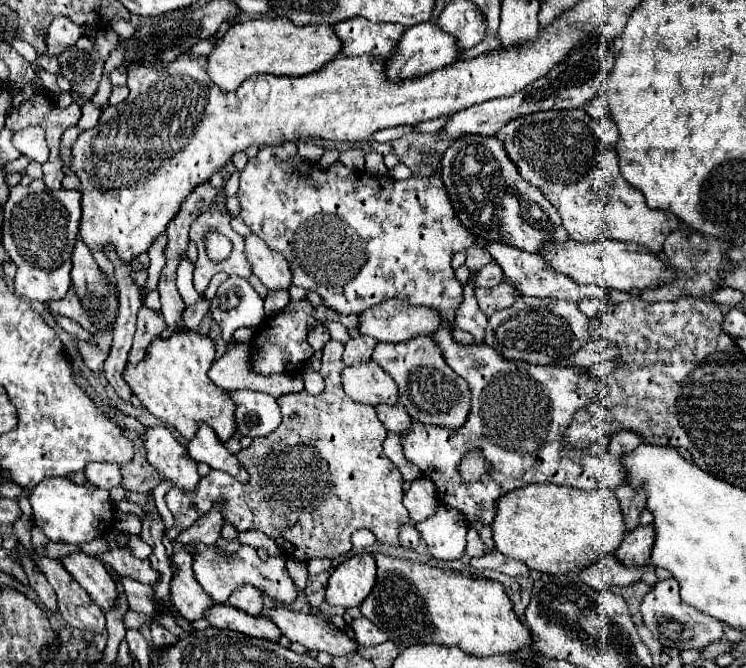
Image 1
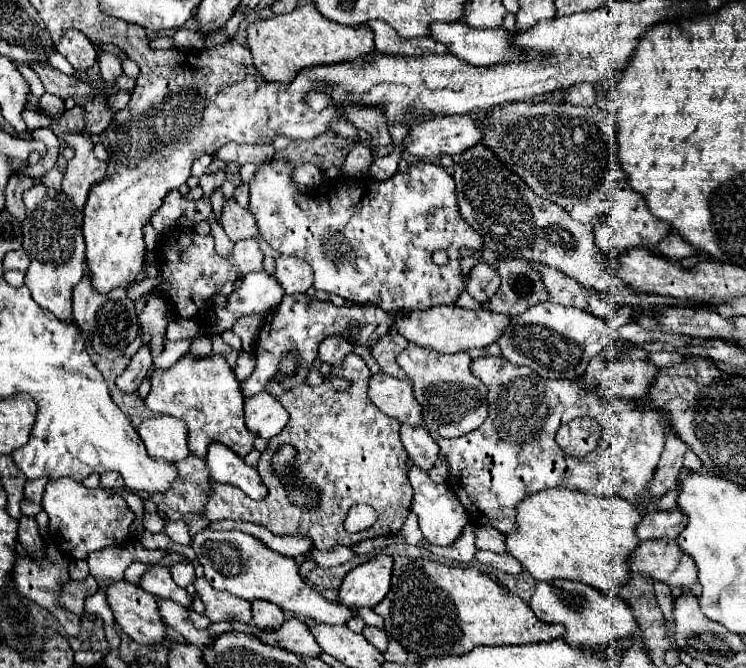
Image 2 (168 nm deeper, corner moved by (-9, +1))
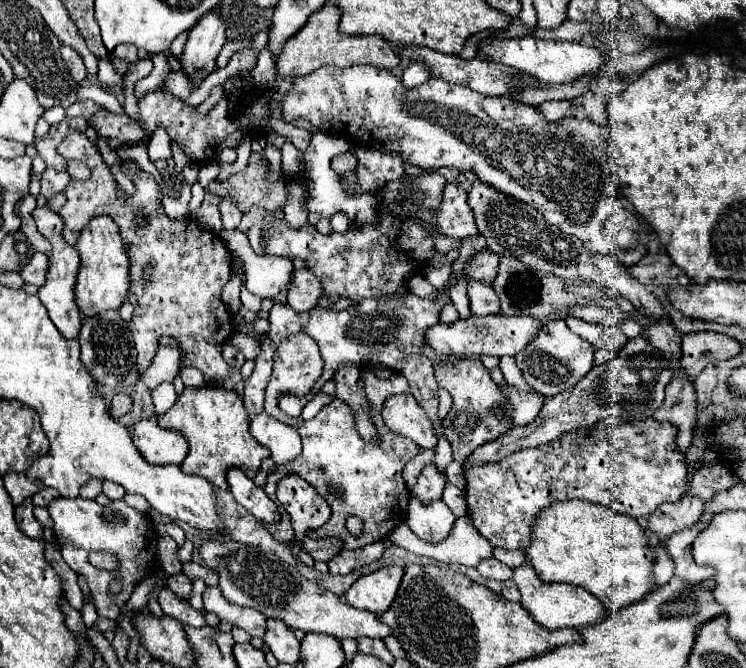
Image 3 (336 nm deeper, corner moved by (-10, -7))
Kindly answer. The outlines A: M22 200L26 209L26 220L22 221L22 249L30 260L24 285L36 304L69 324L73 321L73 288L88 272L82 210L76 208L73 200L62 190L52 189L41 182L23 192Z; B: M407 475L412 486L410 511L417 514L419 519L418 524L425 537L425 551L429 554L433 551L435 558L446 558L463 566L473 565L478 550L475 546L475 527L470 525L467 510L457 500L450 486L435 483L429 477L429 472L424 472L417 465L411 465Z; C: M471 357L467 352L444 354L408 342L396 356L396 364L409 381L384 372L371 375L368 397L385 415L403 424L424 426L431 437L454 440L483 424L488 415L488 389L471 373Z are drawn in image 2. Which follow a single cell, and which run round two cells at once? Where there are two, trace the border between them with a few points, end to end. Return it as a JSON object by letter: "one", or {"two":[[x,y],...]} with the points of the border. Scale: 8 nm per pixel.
{"A":"one","B":{"two":[[469,523],[450,545],[439,546],[437,544],[425,543]]},"C":{"two":[[409,380],[413,396],[421,409],[422,423]]}}

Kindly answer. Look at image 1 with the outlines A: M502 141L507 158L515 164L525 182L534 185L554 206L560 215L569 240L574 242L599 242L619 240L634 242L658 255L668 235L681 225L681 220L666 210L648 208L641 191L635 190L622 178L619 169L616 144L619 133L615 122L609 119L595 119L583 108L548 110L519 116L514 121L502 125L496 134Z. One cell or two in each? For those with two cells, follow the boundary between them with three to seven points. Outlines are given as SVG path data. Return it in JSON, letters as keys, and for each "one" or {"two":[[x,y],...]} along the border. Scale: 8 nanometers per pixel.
{"A":"one"}

